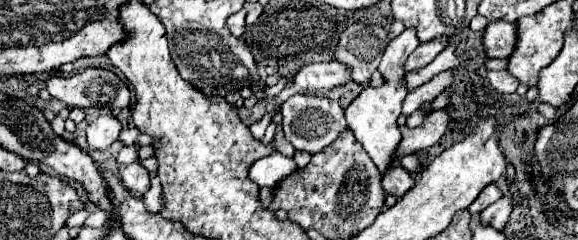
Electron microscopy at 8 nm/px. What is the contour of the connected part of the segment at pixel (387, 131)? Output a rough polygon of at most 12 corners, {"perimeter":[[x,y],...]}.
{"perimeter":[[405,30],[383,53],[384,84],[363,88],[345,118],[381,174],[401,142],[409,94],[405,60],[419,46]]}

